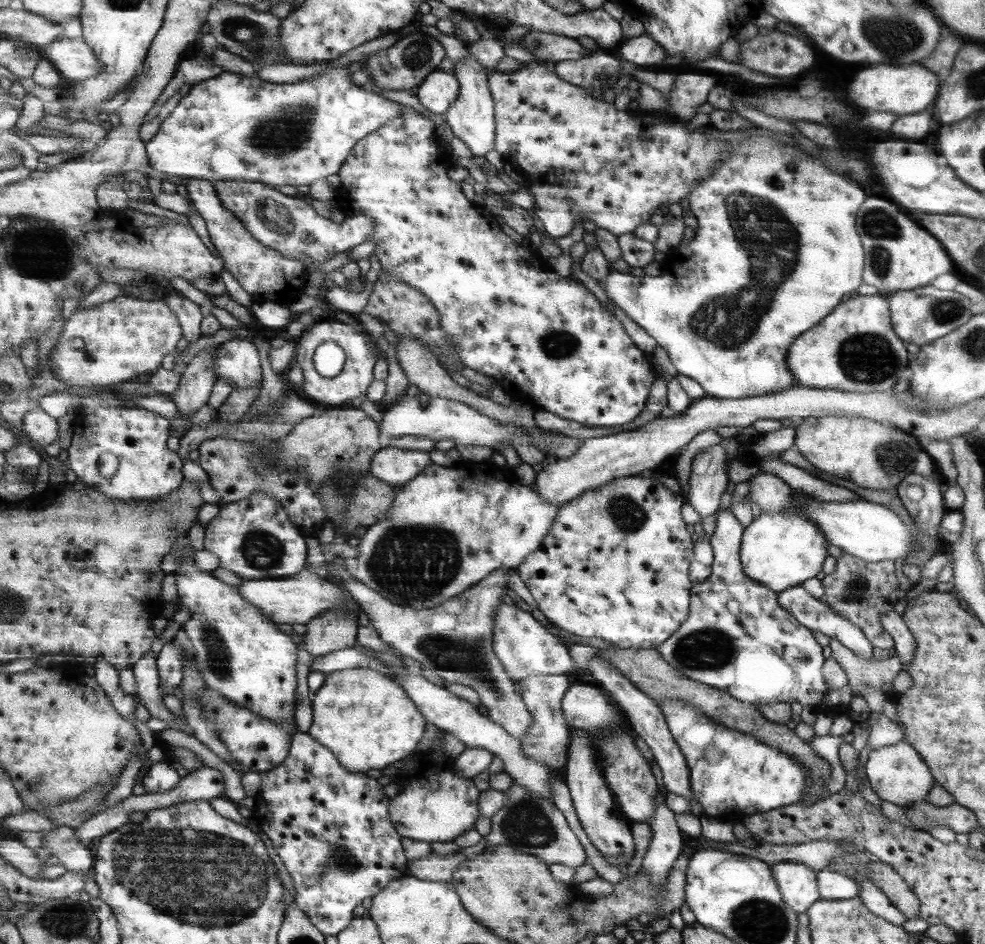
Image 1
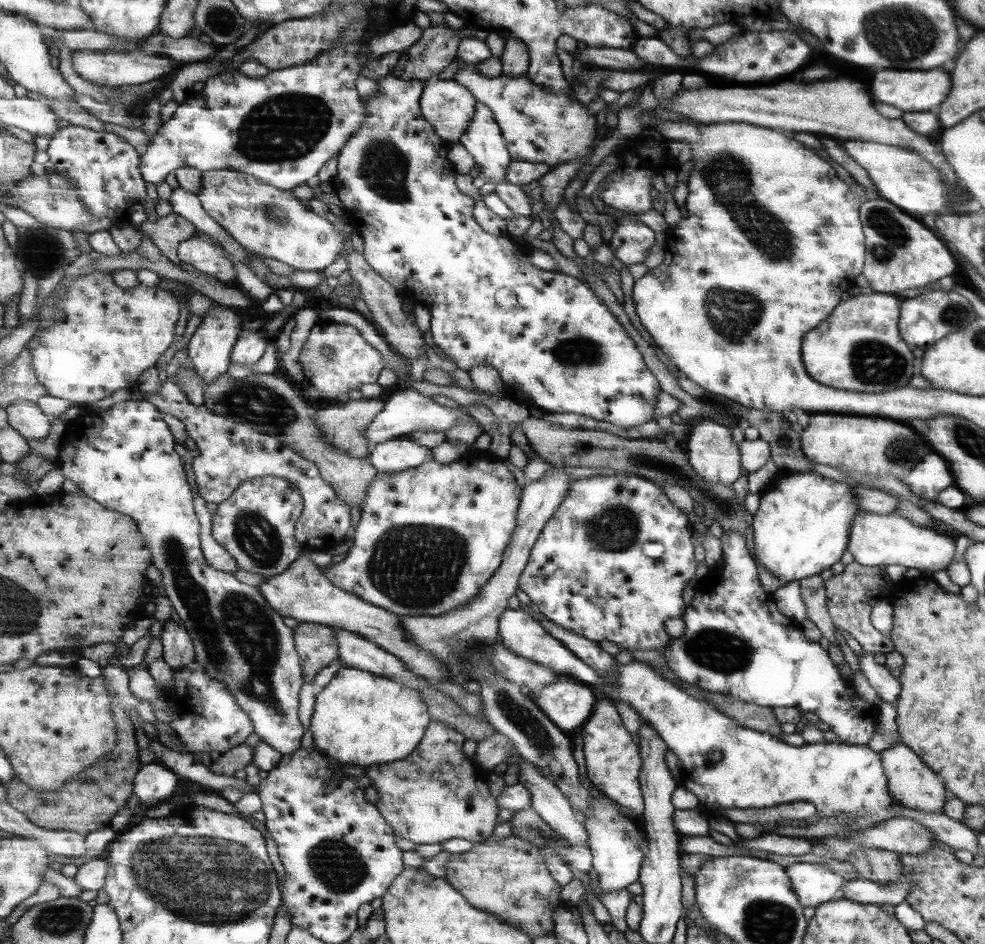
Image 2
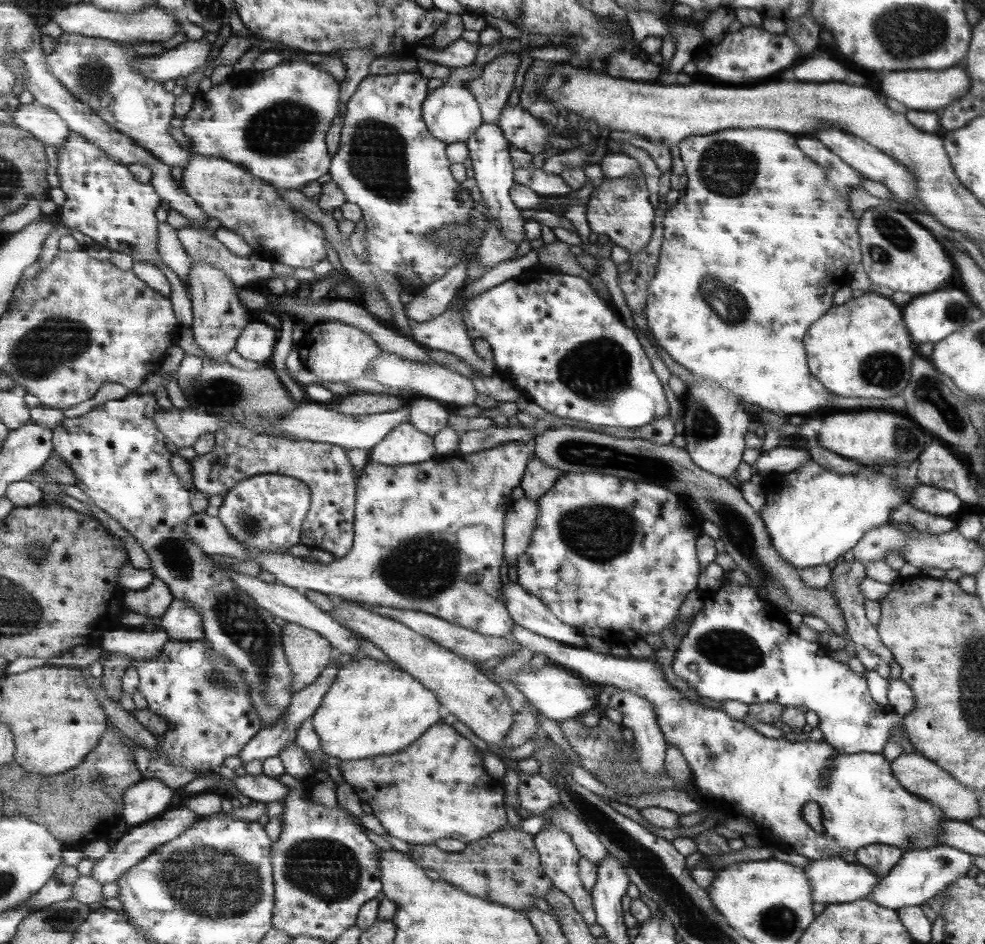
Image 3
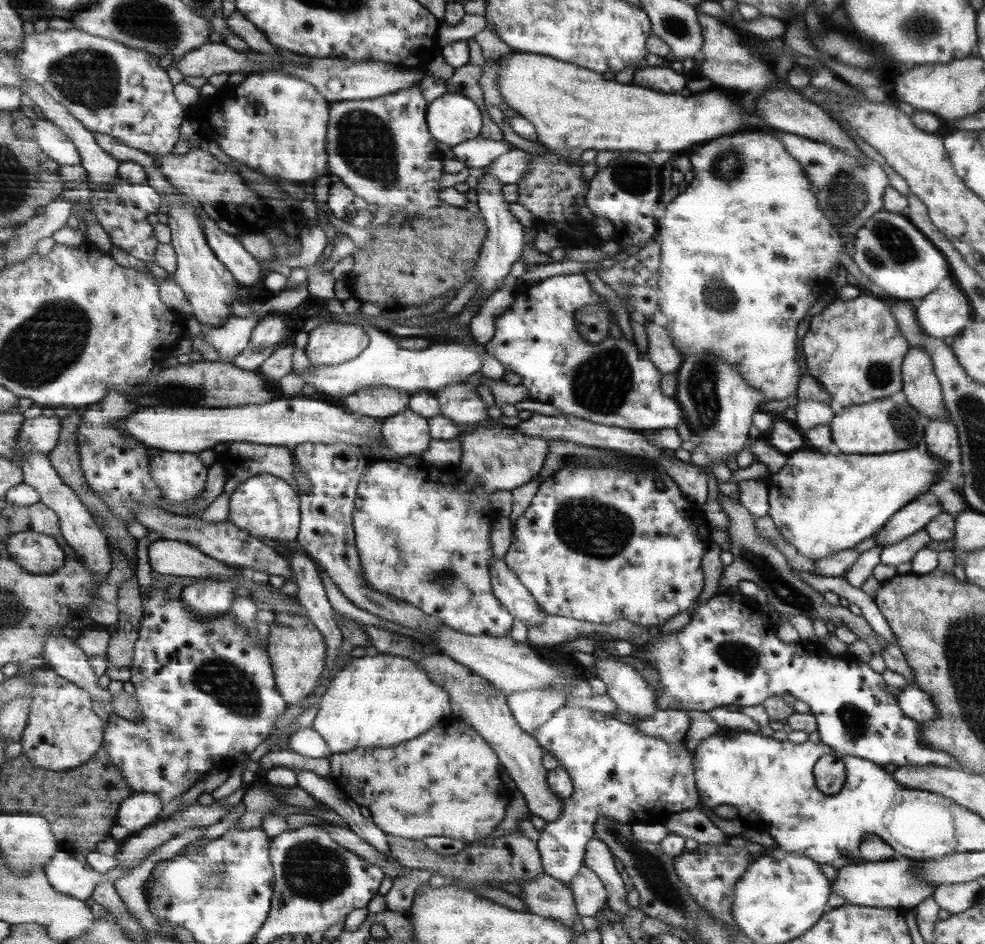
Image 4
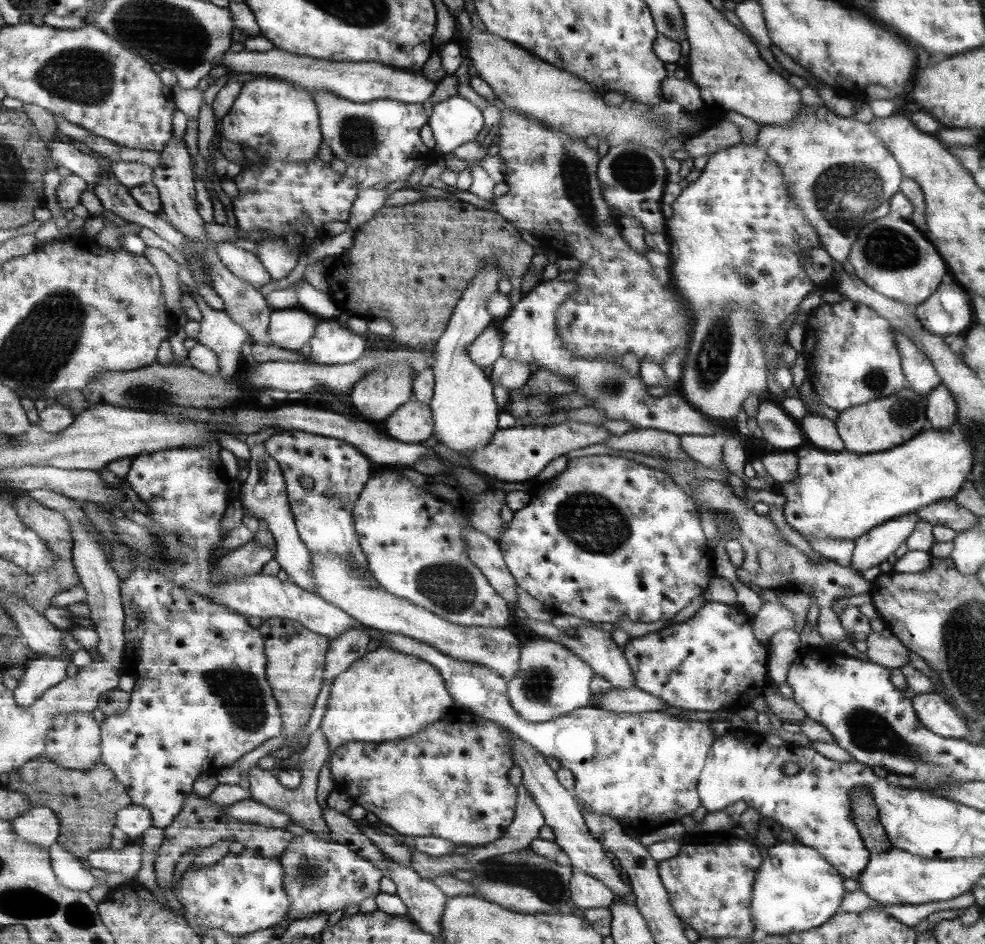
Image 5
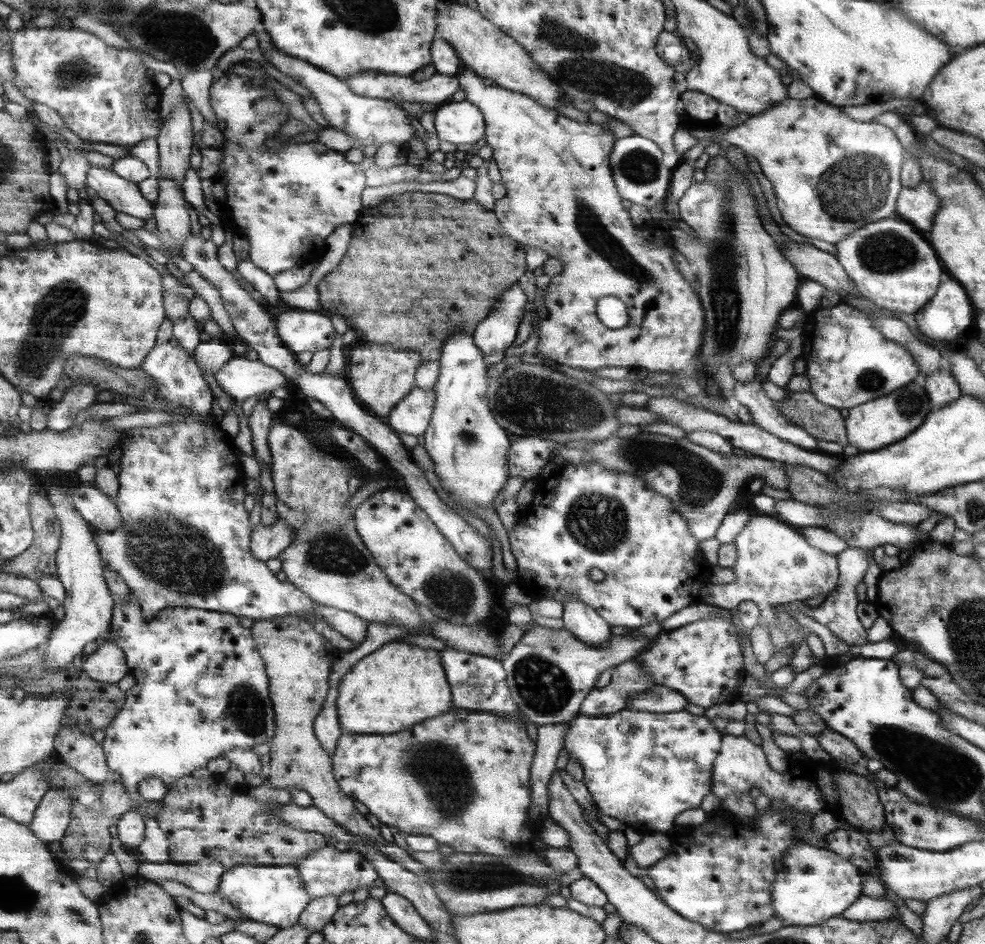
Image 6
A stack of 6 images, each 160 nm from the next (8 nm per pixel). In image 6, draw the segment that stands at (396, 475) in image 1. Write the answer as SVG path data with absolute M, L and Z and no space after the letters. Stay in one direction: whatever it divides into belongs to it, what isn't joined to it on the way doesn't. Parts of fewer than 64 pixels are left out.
M417 388L410 389L410 394L401 399L387 416L385 423L396 433L420 437L426 432L433 414L434 392Z

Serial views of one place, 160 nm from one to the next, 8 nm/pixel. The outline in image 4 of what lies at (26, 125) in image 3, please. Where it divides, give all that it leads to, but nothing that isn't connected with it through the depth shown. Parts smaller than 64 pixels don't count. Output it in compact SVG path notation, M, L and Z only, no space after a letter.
M37 118L34 121L36 138L40 148L60 165L82 165L82 156L77 146L58 124L51 119Z

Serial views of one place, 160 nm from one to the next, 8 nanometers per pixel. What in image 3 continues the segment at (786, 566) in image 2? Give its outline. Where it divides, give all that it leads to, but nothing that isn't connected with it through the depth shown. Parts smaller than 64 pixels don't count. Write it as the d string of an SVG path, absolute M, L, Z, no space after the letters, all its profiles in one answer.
M811 459L799 468L765 477L765 498L758 515L772 549L795 569L828 565L851 550L875 525L890 521L890 512L904 500L892 482L893 466L871 466L853 474L825 469Z

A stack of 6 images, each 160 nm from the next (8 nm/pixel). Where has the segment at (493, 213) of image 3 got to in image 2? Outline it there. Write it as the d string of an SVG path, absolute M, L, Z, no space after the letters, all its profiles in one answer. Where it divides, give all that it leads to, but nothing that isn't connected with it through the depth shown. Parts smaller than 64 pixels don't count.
M482 102L474 104L474 115L467 123L459 142L463 149L471 155L473 162L487 182L501 184L505 181L505 170L511 162L511 156L505 149L505 141L500 128L493 118L491 109Z

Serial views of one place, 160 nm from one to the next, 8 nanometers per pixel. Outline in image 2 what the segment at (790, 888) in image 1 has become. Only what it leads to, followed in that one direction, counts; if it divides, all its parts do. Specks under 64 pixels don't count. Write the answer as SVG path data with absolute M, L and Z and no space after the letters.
M795 862L786 866L785 871L802 908L835 900L841 894L840 886L848 882L818 863Z

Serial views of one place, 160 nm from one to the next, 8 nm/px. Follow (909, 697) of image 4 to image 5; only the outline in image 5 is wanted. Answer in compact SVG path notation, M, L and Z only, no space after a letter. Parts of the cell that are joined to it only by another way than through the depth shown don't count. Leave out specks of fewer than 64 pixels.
M936 692L917 694L912 701L915 716L931 732L938 733L940 737L956 739L968 735L968 728L964 719Z

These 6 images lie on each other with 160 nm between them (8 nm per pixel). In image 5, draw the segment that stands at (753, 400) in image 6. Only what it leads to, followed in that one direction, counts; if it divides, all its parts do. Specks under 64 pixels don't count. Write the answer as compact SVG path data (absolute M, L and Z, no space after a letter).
M761 400L753 417L761 429L761 437L777 452L792 452L804 442L797 420L791 419L773 400Z

